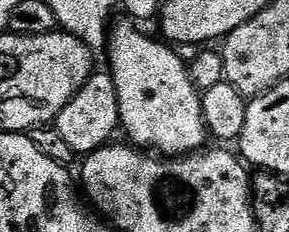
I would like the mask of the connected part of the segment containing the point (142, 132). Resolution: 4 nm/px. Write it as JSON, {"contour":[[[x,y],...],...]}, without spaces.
{"contour":[[[115,21],[108,35],[108,73],[116,84],[116,96],[120,104],[118,121],[121,129],[130,133],[129,141],[135,147],[149,148],[162,156],[185,156],[201,151],[207,145],[208,129],[205,116],[202,115],[202,94],[195,85],[187,59],[182,59],[178,55],[181,53],[173,45],[157,37],[149,38],[144,31],[137,30],[142,28],[133,21],[125,21]]]}

